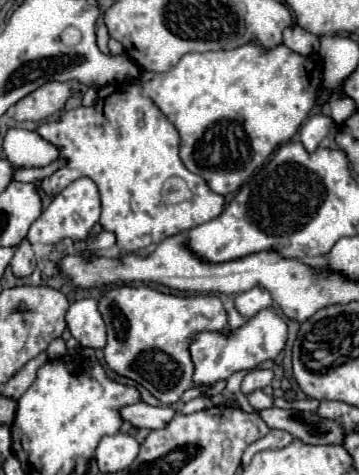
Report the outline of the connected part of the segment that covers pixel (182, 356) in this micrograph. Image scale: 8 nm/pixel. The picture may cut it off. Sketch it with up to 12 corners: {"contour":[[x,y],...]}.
{"contour":[[117,286],[99,298],[105,360],[163,404],[193,382],[189,344],[227,336],[213,294]]}

